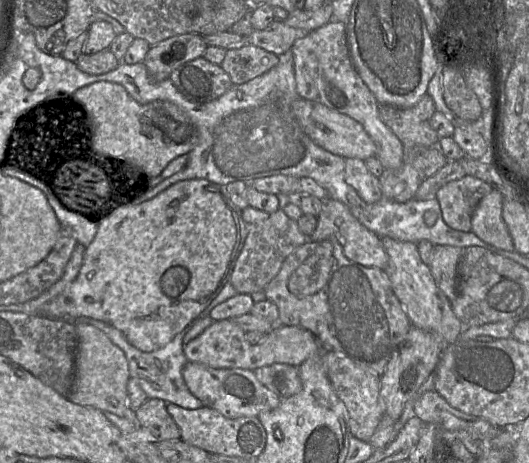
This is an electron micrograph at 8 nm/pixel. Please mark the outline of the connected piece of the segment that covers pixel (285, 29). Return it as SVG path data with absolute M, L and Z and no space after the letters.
M274 20L264 30L253 30L247 36L247 44L255 45L280 56L290 51L296 40L309 33L304 29L290 27L283 21Z

